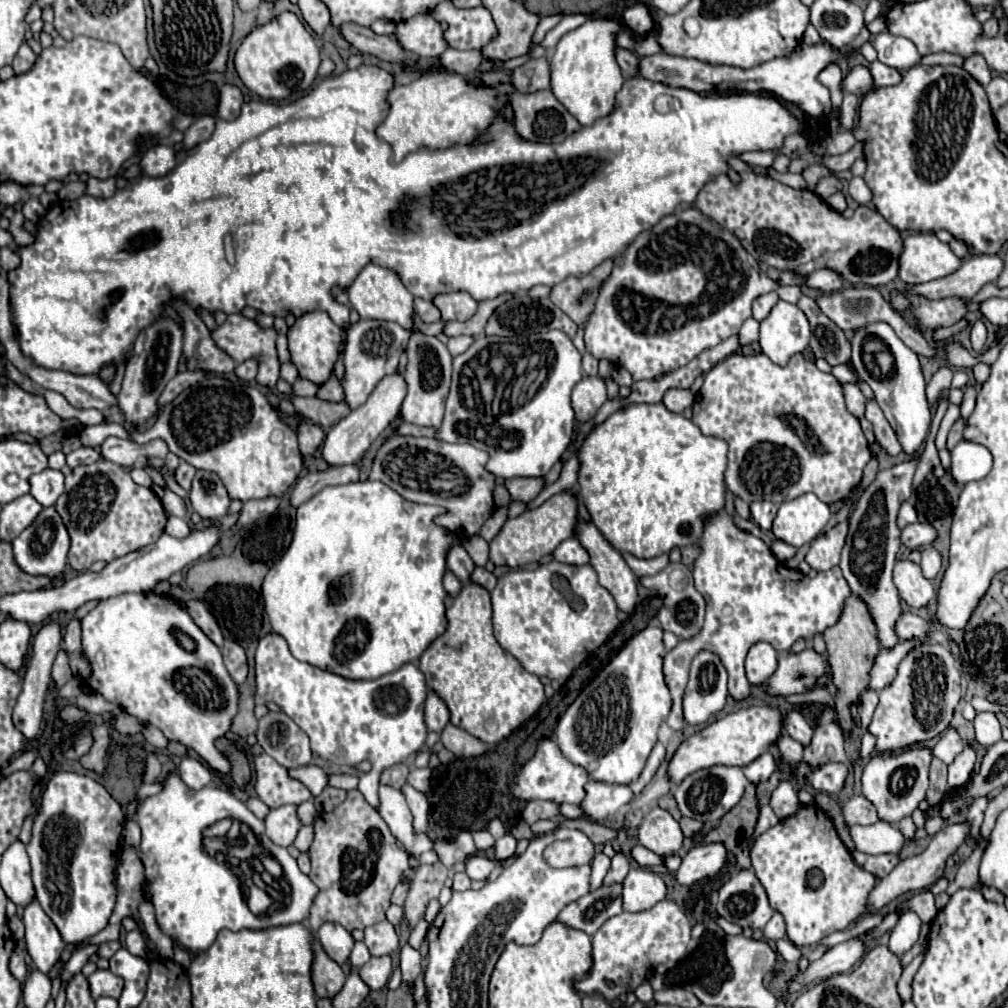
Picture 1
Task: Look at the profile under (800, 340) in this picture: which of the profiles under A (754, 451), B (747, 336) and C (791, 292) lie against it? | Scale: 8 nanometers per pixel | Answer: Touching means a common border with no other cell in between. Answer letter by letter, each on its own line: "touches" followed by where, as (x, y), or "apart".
A: touches (778, 364)
B: touches (758, 331)
C: touches (787, 302)

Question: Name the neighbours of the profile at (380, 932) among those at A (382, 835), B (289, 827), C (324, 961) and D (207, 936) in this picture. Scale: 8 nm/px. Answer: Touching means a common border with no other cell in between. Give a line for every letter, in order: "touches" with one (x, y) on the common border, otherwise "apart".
A: touches (373, 923)
B: apart
C: apart
D: apart

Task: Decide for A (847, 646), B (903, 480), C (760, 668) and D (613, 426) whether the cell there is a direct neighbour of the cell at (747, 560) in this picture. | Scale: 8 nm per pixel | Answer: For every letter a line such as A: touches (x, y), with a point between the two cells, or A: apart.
A: touches (839, 613)
B: touches (844, 578)
C: touches (746, 654)
D: touches (706, 522)

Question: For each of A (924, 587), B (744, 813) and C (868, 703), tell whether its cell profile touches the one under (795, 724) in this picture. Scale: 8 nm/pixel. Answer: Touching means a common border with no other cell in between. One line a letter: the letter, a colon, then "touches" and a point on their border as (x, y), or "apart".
A: apart
B: apart
C: apart

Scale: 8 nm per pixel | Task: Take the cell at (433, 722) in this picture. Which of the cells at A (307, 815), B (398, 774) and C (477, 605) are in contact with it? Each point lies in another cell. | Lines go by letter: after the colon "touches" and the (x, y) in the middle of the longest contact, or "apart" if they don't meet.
A: apart
B: apart
C: touches (443, 702)

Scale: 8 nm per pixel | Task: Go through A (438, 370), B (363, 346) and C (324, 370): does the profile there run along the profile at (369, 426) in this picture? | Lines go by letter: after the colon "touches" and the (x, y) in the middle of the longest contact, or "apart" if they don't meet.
A: touches (406, 392)
B: touches (373, 389)
C: apart

